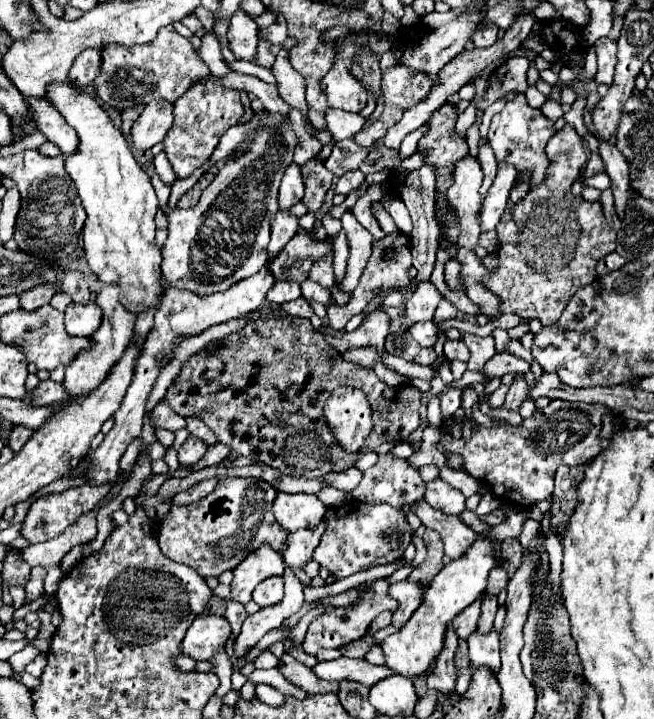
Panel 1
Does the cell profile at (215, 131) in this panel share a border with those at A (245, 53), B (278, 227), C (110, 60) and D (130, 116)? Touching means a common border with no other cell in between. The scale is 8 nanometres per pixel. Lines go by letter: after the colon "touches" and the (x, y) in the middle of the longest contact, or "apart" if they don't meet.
A: apart
B: apart
C: touches (187, 89)
D: apart

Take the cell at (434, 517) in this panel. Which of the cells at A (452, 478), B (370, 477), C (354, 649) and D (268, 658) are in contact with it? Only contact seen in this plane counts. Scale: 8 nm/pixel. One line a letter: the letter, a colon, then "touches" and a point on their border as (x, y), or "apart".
A: apart
B: touches (414, 503)
C: apart
D: apart

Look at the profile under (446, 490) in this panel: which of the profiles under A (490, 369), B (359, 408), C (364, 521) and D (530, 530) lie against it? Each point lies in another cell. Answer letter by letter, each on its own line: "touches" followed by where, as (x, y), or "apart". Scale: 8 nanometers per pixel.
A: apart
B: apart
C: apart
D: apart

